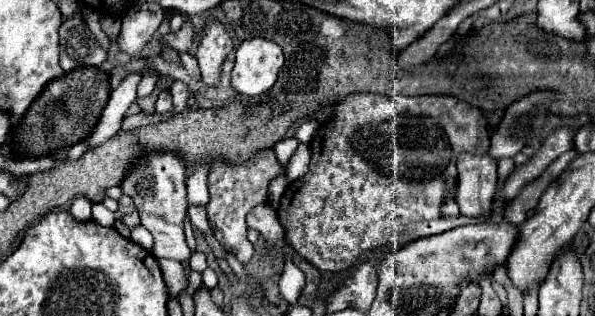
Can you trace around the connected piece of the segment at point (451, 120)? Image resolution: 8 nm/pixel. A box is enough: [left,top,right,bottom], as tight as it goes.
[277,93,489,271]

